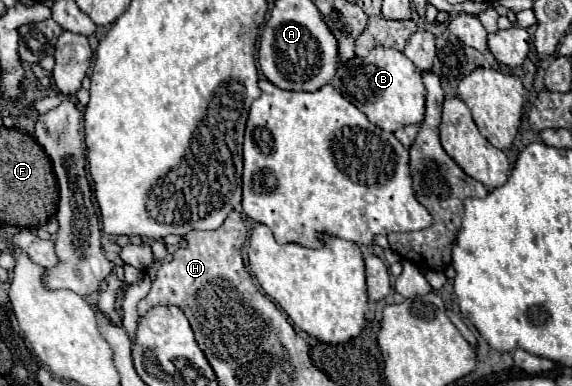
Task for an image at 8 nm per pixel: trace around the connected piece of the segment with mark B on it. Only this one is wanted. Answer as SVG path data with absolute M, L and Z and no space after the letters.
M376 47L368 57L354 57L342 63L334 75L332 87L384 131L396 131L424 119L426 89L422 85L422 75L416 65L396 49Z

